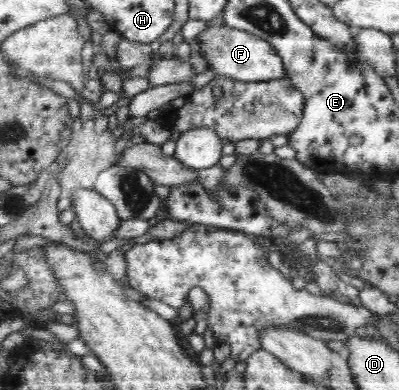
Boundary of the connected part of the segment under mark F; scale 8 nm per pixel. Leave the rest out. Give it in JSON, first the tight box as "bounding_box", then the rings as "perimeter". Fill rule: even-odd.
{"bounding_box":[195,26,285,81],"perimeter":[[[208,26],[204,31],[199,33],[195,42],[197,43],[197,49],[206,58],[208,69],[213,69],[216,76],[222,76],[226,78],[236,78],[240,81],[270,81],[272,79],[280,79],[285,77],[284,62],[282,58],[274,50],[274,46],[269,44],[266,40],[256,37],[251,33],[242,31],[228,26]]]}

